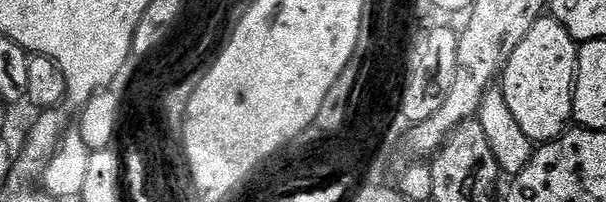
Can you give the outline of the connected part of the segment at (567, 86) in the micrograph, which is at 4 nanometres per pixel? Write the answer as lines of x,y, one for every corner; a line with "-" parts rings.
542,16
531,24
531,32
519,40
519,48
511,52
505,69
499,75
499,88
507,100
507,108
511,108
511,116
519,123
519,128
527,132
527,136
534,144
553,142
560,138
573,122
573,85
577,79
577,51
579,44
559,24
559,20
552,16

